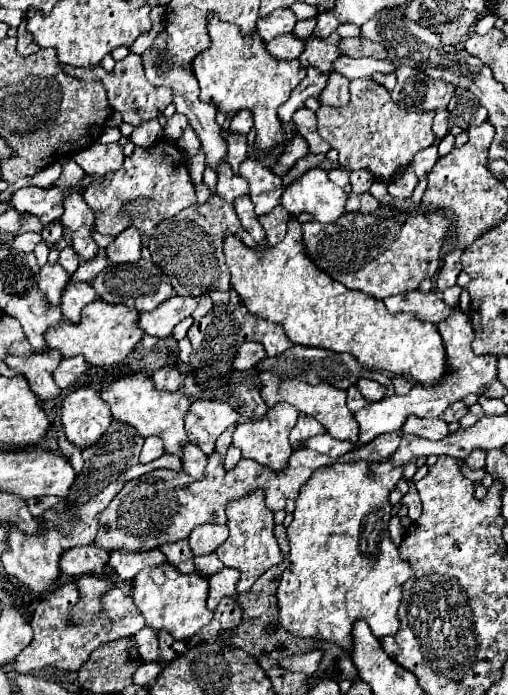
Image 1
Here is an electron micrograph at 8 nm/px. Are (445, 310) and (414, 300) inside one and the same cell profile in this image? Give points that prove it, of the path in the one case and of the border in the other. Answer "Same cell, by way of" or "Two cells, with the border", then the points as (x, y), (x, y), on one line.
Same cell, by way of (434, 318)

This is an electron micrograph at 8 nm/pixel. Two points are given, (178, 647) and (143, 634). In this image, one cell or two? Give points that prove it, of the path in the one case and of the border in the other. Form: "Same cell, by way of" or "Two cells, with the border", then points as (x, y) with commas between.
Two cells, with the border (157, 632), (157, 640), (159, 643), (159, 652), (162, 663)

